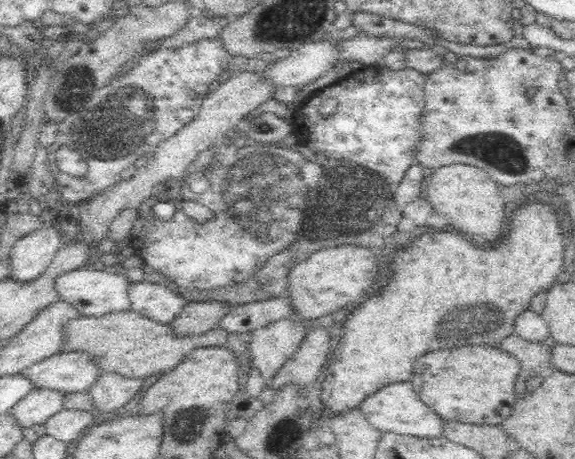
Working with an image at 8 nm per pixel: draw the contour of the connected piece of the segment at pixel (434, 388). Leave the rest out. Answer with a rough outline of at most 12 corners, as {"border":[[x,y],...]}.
{"border":[[495,346],[419,354],[408,381],[443,420],[497,424],[520,365]]}

